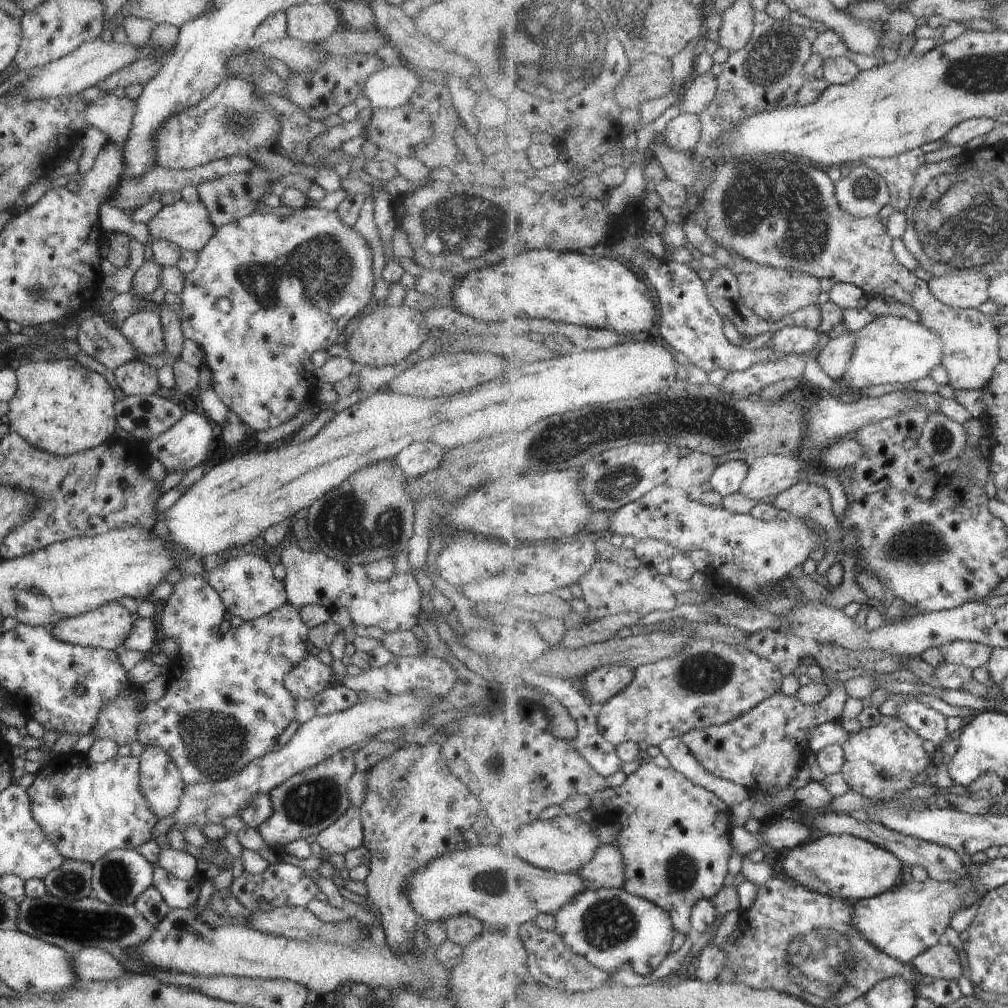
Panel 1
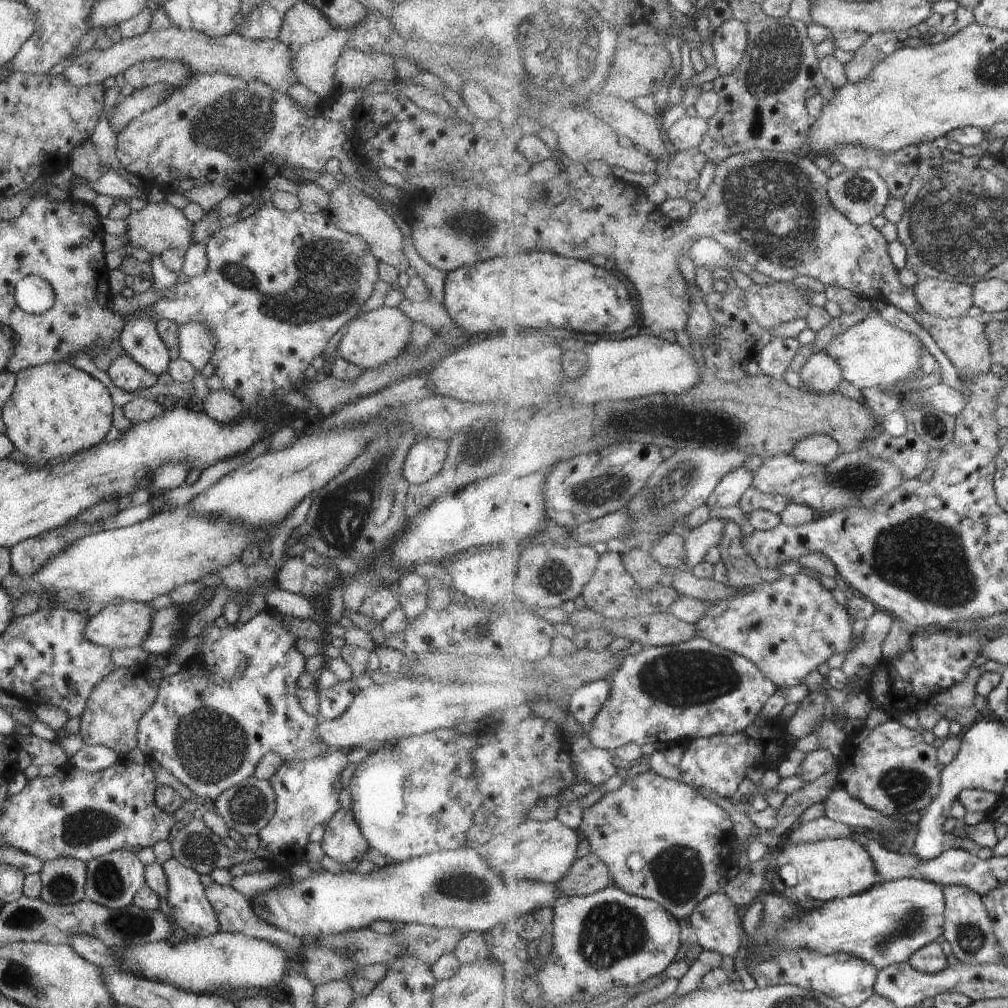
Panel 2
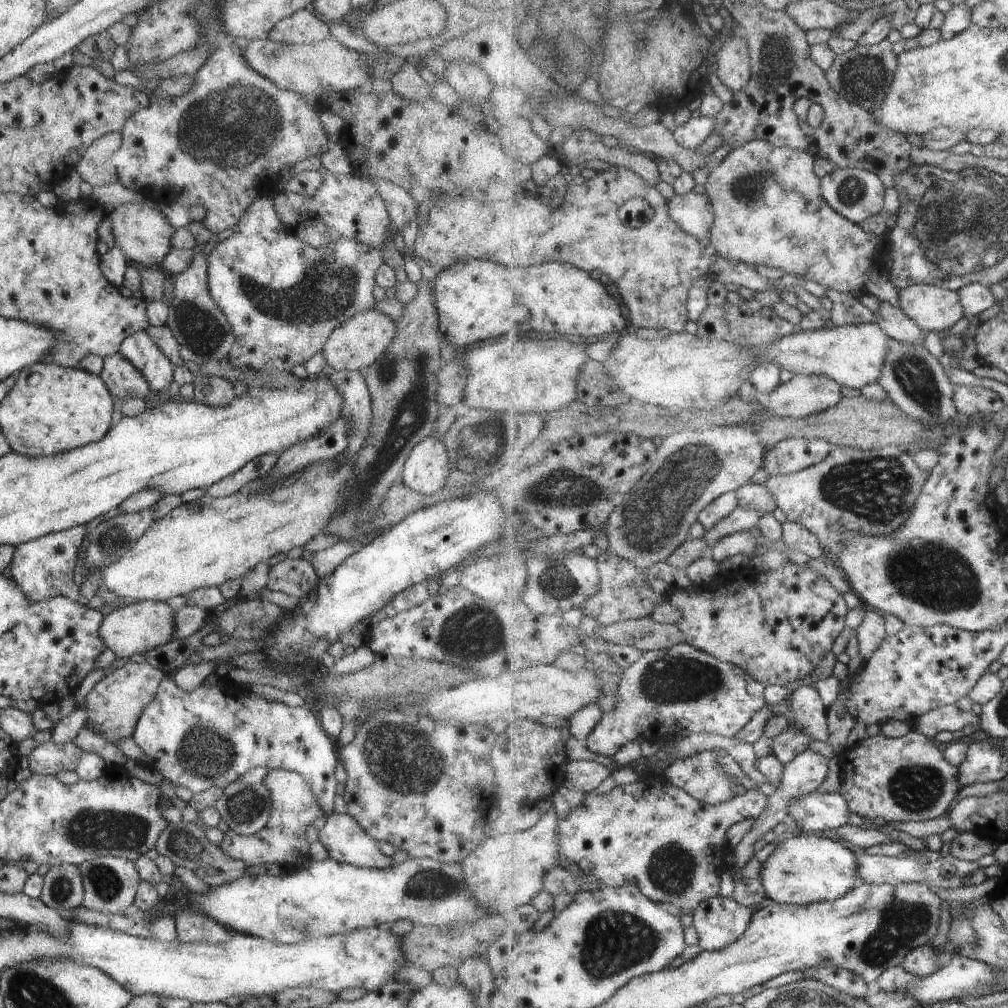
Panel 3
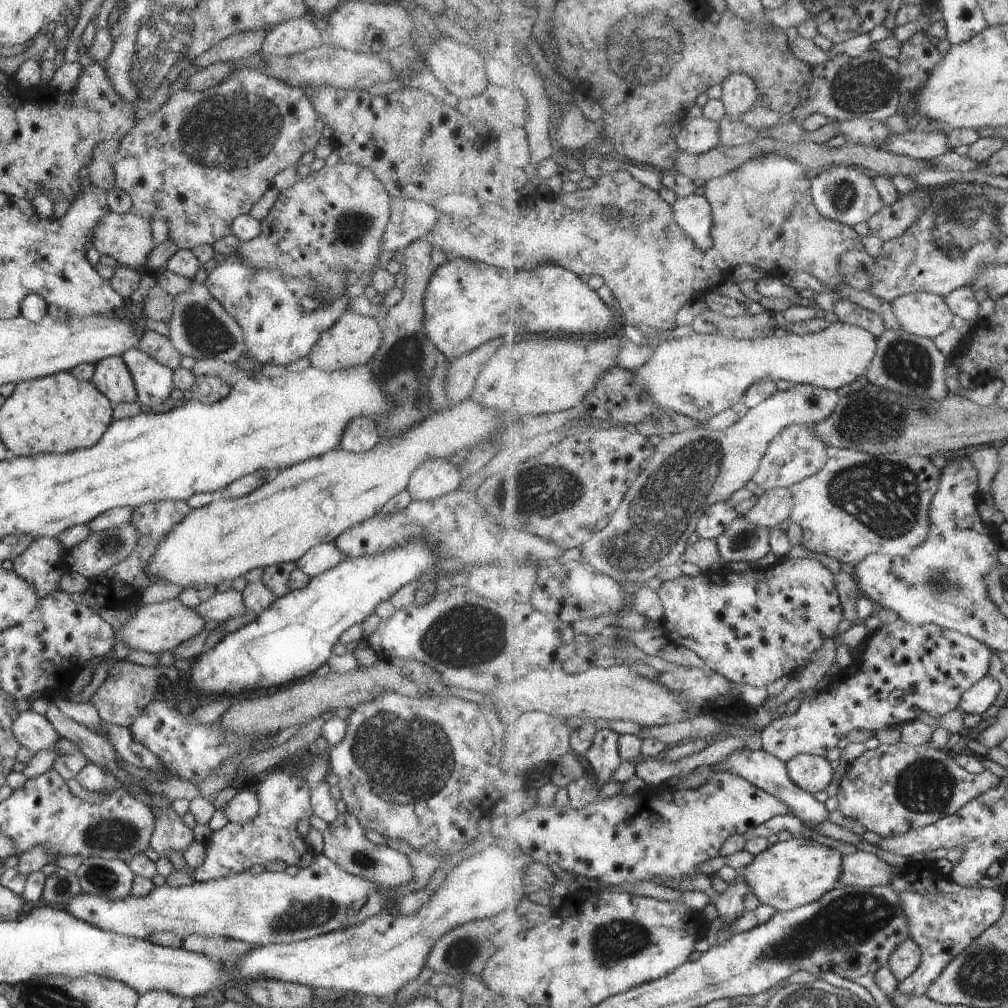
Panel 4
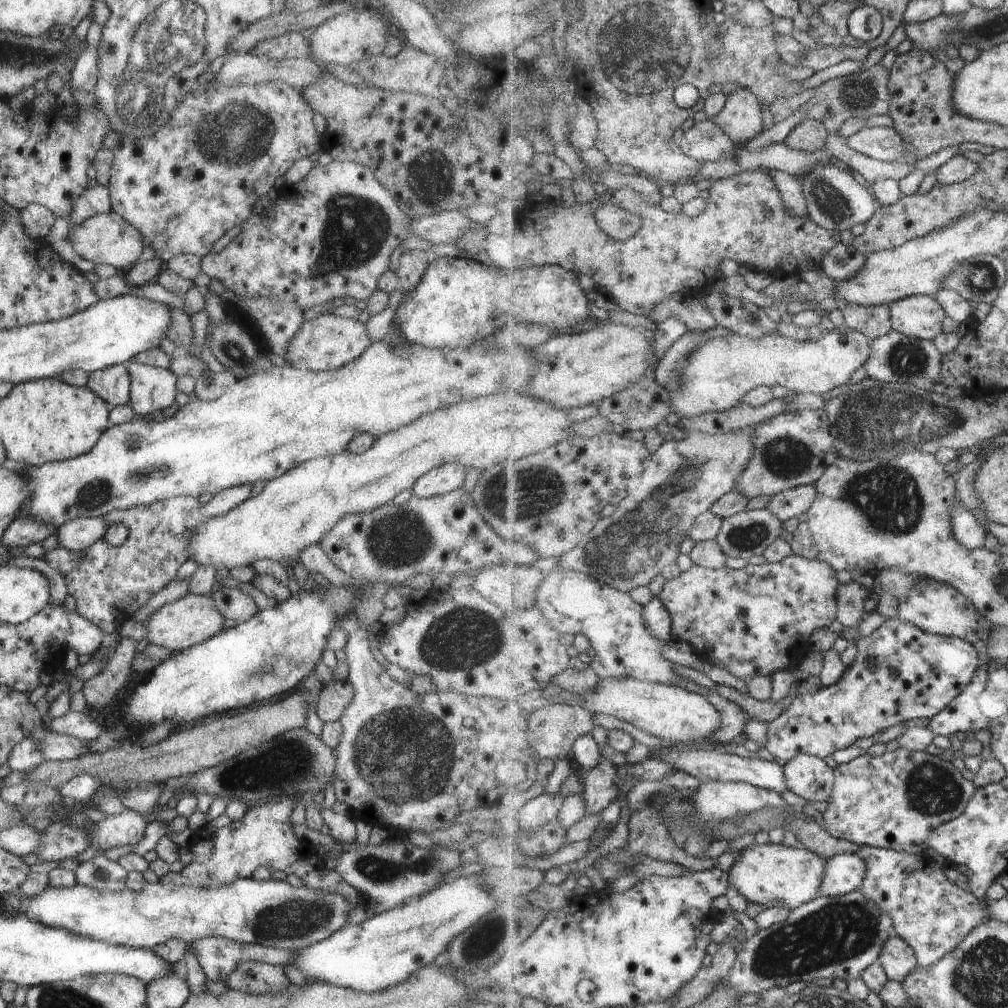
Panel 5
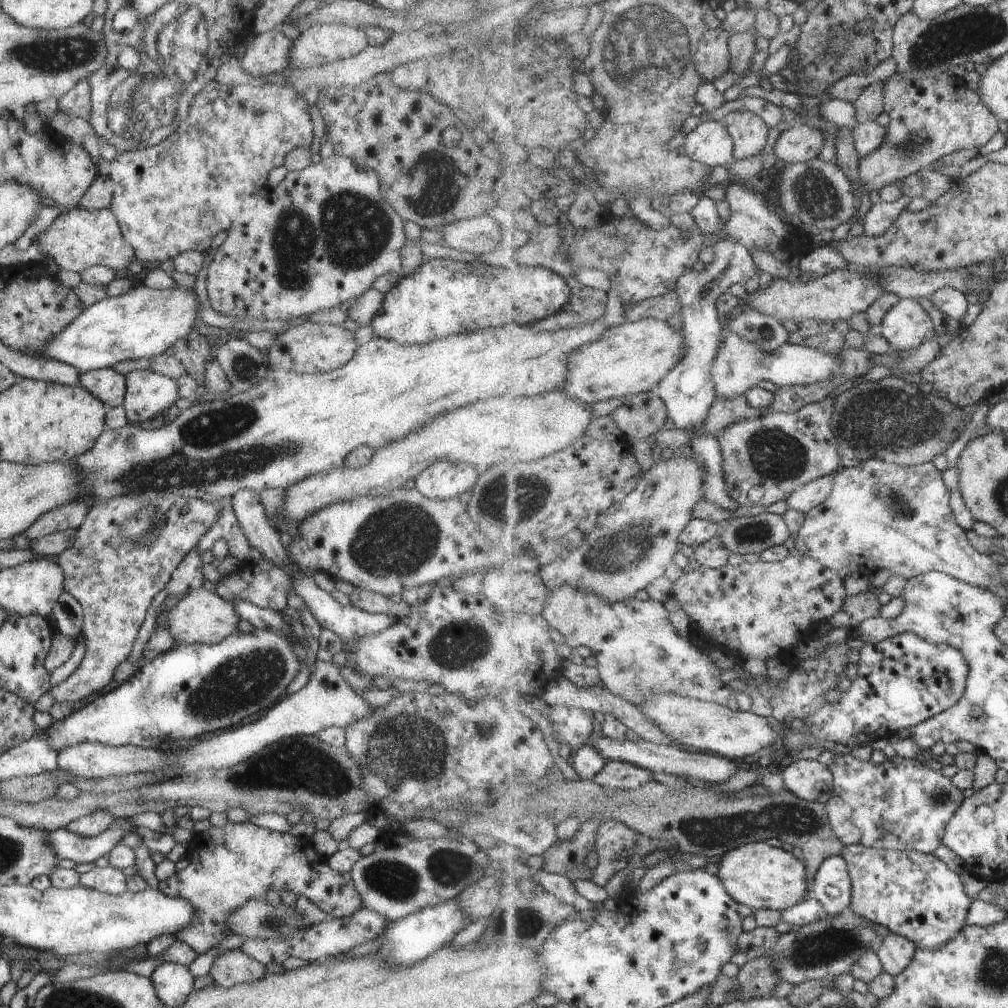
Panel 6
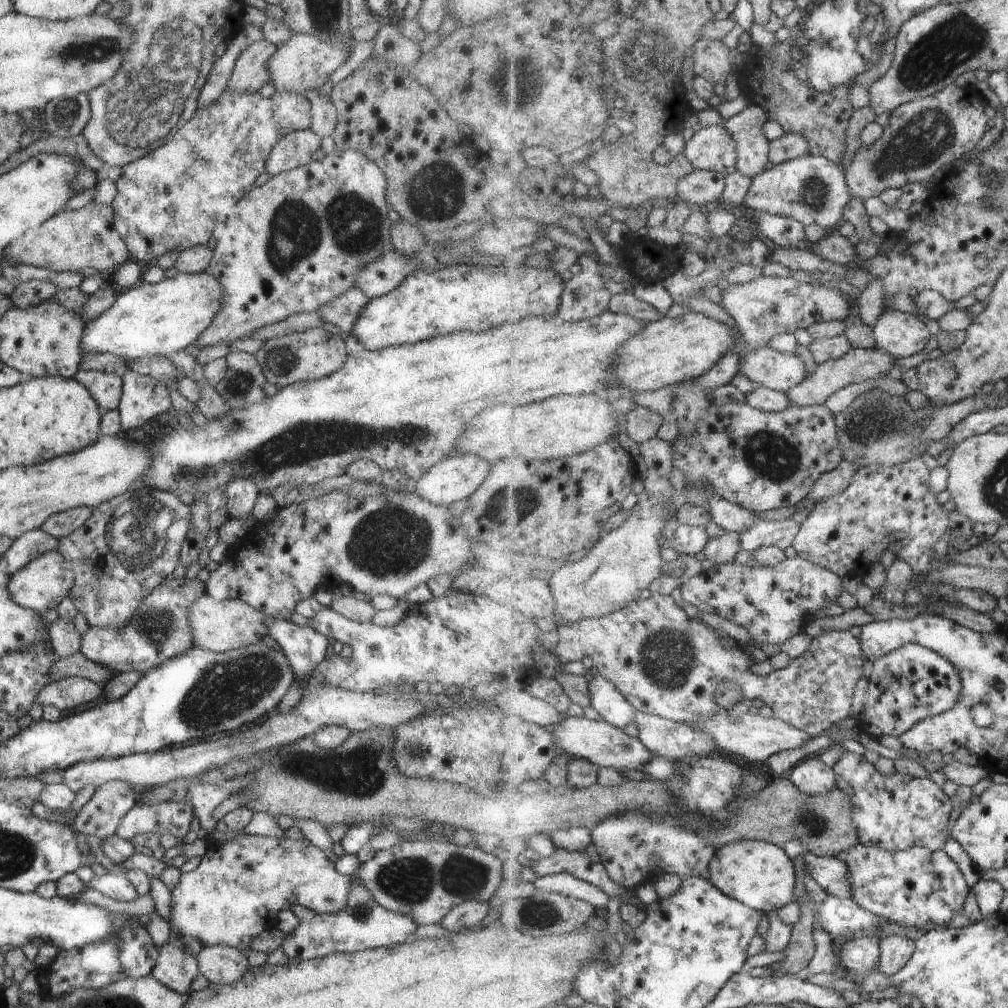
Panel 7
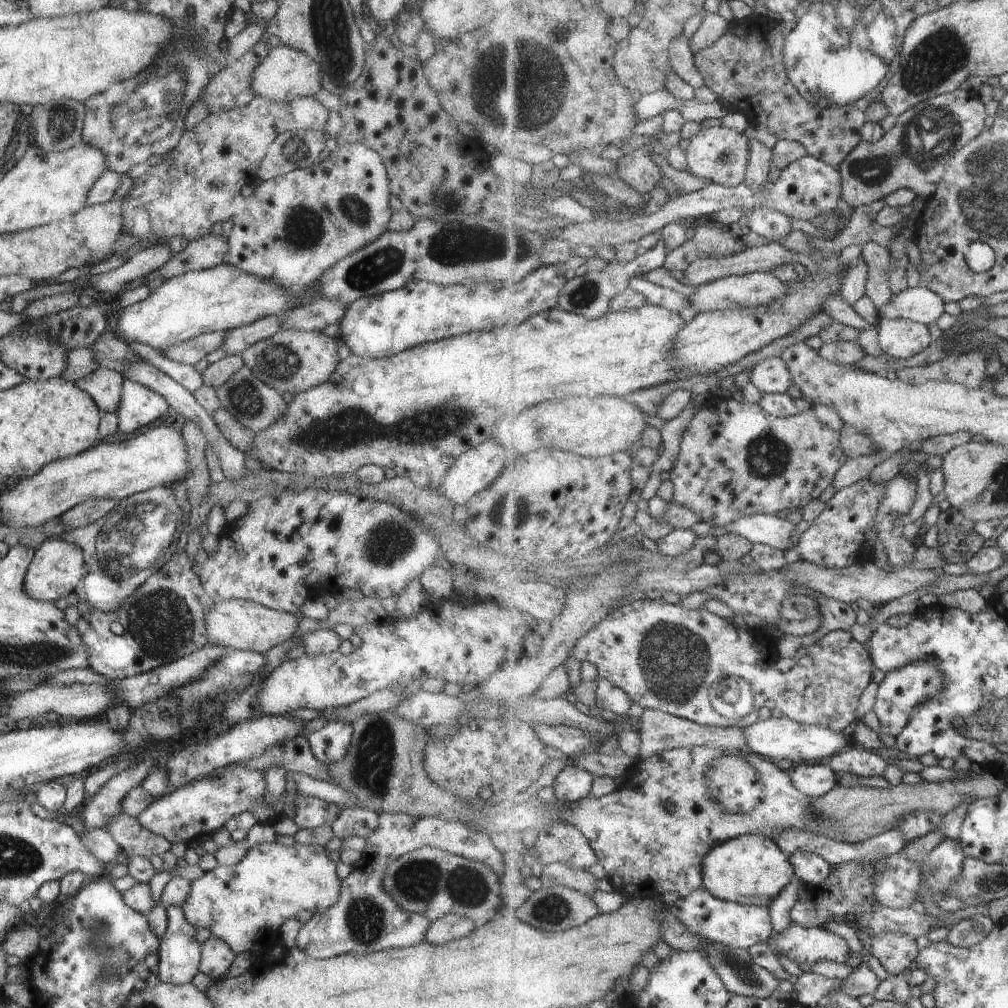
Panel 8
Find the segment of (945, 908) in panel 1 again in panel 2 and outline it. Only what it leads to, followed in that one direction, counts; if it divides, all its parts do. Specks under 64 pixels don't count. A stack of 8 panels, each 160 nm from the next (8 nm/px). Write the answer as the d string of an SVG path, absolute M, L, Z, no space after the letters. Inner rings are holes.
M905 877L896 881L881 881L865 892L850 897L829 901L813 906L812 911L789 921L776 938L777 948L811 949L816 953L832 955L847 953L863 959L879 970L895 963L907 963L920 948L944 936L945 920L944 889L937 883Z

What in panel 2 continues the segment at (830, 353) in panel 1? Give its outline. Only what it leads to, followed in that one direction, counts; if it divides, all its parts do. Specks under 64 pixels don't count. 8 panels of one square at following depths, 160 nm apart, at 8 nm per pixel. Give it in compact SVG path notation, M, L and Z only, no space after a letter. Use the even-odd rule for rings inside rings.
M815 352L798 373L806 385L801 389L824 395L837 392L844 379L839 363L825 352Z

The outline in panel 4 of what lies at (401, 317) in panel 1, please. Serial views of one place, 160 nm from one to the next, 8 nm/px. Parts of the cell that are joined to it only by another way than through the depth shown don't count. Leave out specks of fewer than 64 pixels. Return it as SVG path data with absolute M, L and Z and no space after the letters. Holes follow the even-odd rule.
M343 311L331 326L318 334L305 357L311 367L327 372L362 365L369 362L375 354L381 342L381 335L382 328L377 325L375 318Z

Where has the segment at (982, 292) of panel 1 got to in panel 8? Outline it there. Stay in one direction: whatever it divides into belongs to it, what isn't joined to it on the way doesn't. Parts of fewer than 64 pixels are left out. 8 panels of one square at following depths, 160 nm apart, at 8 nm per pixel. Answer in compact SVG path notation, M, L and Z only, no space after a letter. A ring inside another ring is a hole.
M881 318L876 328L883 352L897 359L910 359L921 354L933 340L925 323L909 319Z

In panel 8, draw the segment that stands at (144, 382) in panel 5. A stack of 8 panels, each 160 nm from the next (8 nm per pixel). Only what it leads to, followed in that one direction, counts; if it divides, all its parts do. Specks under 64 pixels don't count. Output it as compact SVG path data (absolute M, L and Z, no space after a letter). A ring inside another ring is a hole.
M123 379L116 410L119 432L133 432L159 418L169 405L167 401L145 385Z

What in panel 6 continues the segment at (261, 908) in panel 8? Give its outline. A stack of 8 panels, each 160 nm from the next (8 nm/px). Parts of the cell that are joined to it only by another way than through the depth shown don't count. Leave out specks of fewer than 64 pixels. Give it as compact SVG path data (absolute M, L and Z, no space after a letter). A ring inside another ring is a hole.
M227 821L223 827L211 826L203 833L193 834L193 838L186 843L186 848L185 858L189 859L189 864L182 870L175 871L169 878L160 880L157 888L164 895L188 901L194 909L191 922L181 927L173 936L193 948L193 952L198 955L217 946L223 938L231 935L225 932L228 930L228 916L249 899L263 898L268 888L277 892L291 890L296 895L301 894L333 919L349 916L362 906L349 873L331 870L325 857L305 858L301 842L297 842L297 838L287 832L278 833L251 823Z

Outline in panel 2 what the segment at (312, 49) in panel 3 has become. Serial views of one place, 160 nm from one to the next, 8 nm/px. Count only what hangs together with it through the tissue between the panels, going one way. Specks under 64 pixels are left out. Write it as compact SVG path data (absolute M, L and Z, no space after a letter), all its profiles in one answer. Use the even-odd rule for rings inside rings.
M175 26L159 30L148 28L137 36L120 39L106 49L99 50L94 47L86 52L83 51L69 60L61 74L74 87L99 84L108 76L115 77L132 64L147 59L179 59L190 68L192 74L221 71L246 81L258 80L281 93L286 92L291 84L297 82L296 74L290 68L292 54L288 45L279 40L247 39L235 32L212 39L203 33L191 29L181 30Z

